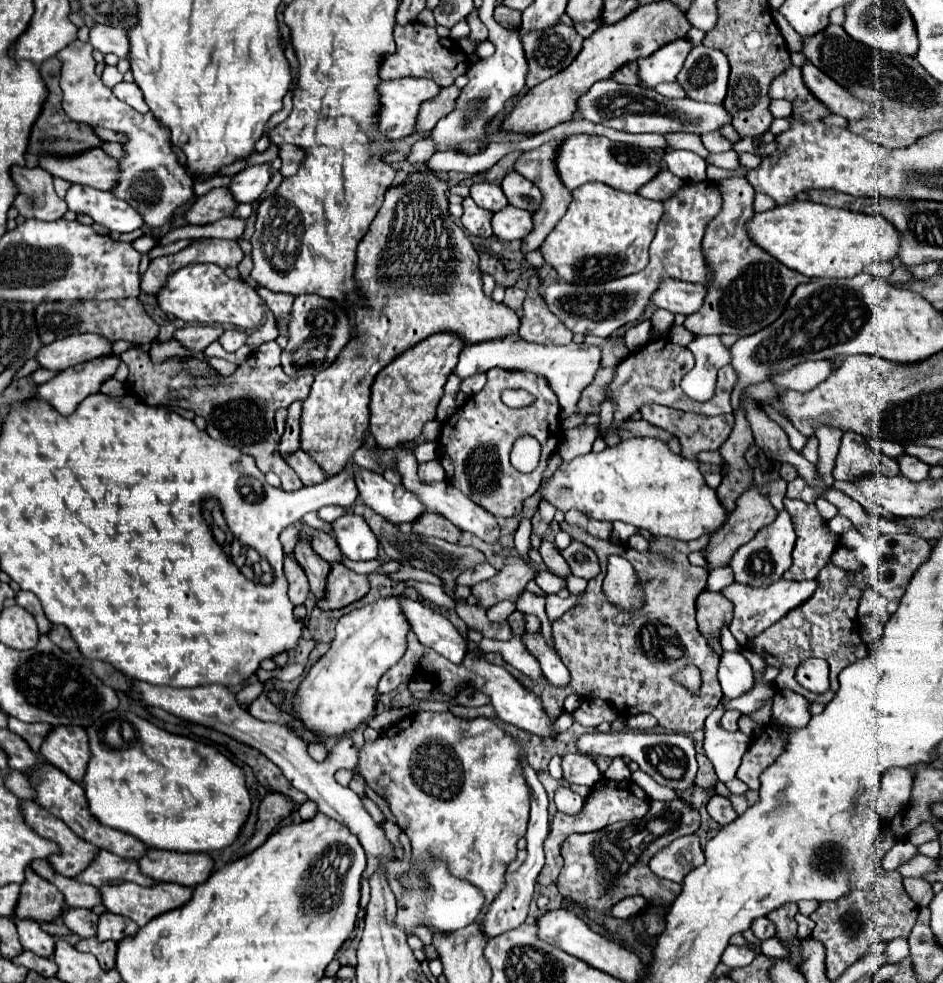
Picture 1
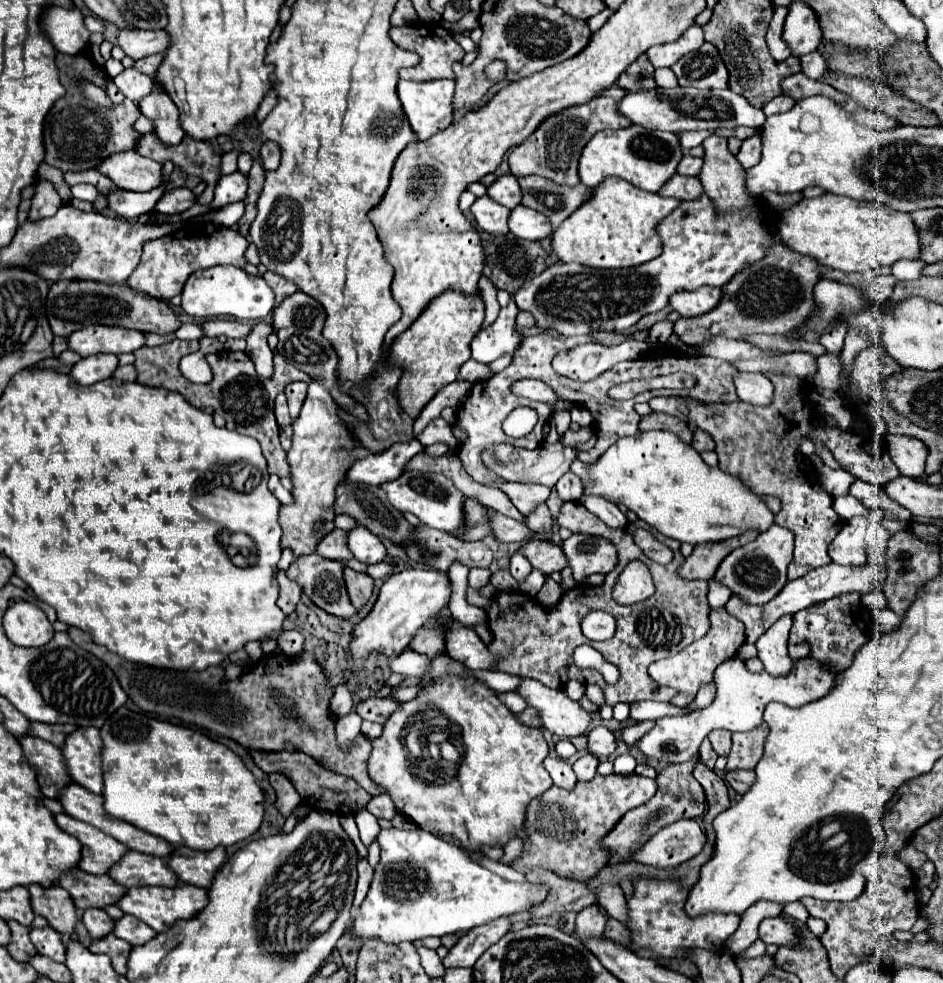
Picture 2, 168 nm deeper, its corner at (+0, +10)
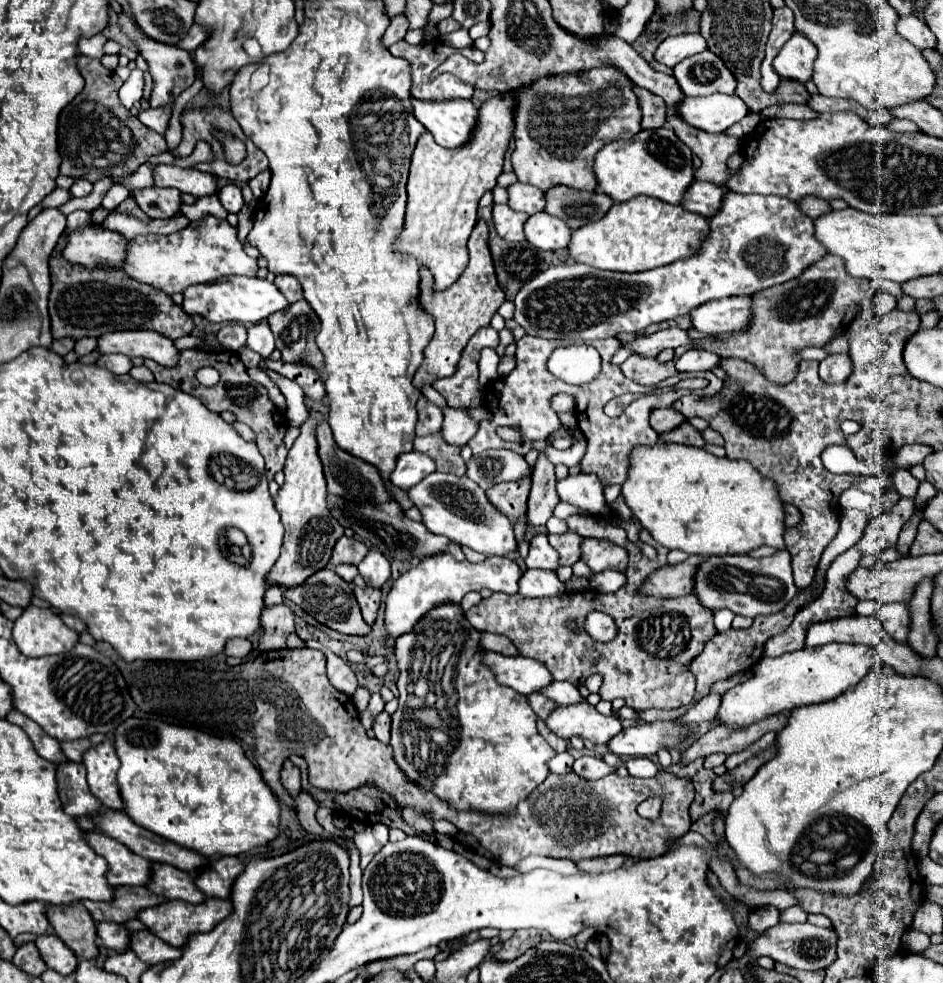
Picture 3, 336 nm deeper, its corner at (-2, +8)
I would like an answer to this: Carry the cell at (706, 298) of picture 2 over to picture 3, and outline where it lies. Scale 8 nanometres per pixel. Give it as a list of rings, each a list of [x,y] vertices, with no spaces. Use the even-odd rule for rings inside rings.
[[[731,296],[725,300],[713,300],[695,308],[691,312],[693,326],[709,336],[725,336],[743,332],[751,324],[753,308],[751,298],[747,296]]]

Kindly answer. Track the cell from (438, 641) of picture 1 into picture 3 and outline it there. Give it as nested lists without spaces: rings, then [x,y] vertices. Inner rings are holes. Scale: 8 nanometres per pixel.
[[[485,652],[485,662],[493,668],[501,684],[517,690],[523,696],[537,694],[553,682],[553,676],[545,664],[525,656],[509,658],[495,652]]]

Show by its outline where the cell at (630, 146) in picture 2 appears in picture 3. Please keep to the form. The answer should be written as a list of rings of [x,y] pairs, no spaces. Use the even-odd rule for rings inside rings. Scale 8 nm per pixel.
[[[671,128],[641,130],[633,140],[615,140],[601,148],[595,158],[599,188],[615,202],[627,202],[639,194],[659,198],[669,204],[681,204],[687,188],[695,182],[691,150]]]

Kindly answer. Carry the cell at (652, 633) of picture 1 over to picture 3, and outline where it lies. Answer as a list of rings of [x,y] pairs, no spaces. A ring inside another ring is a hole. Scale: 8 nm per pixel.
[[[571,516],[567,518],[567,526],[569,530],[581,534],[583,538],[605,538],[605,540],[611,540],[615,542],[617,546],[625,546],[625,550],[629,552],[629,566],[625,570],[627,574],[627,586],[613,592],[613,594],[599,594],[599,592],[565,592],[565,594],[559,594],[559,596],[553,596],[553,598],[525,598],[521,594],[515,594],[515,596],[507,596],[507,594],[493,594],[491,598],[487,600],[481,600],[477,606],[473,606],[471,610],[465,612],[467,620],[471,622],[473,628],[477,628],[479,632],[493,632],[493,634],[501,634],[501,636],[507,636],[515,646],[517,650],[527,656],[527,658],[535,658],[539,662],[543,662],[549,672],[553,674],[555,680],[567,680],[571,684],[579,684],[583,682],[587,676],[591,674],[597,674],[601,672],[603,674],[603,686],[599,690],[601,698],[603,700],[613,700],[613,698],[623,698],[625,704],[629,708],[635,708],[635,710],[647,710],[647,708],[679,708],[680,706],[688,705],[695,695],[696,680],[693,678],[691,672],[683,672],[683,674],[669,674],[667,668],[671,664],[685,664],[689,666],[691,660],[695,656],[701,654],[701,650],[705,648],[705,644],[717,634],[715,626],[713,626],[713,614],[711,610],[703,608],[695,598],[693,594],[691,596],[683,596],[683,598],[671,598],[671,600],[657,600],[657,598],[649,598],[649,596],[639,596],[637,594],[637,588],[641,586],[641,582],[657,568],[665,566],[667,564],[667,548],[657,544],[649,534],[647,530],[641,530],[641,542],[651,542],[651,546],[657,550],[657,558],[655,560],[649,560],[641,554],[641,550],[629,542],[625,530],[601,520],[601,518],[595,518],[595,516]],[[593,610],[603,610],[603,612],[611,612],[611,618],[617,622],[617,636],[611,640],[611,642],[597,642],[593,640],[587,632],[579,630],[579,634],[567,630],[565,622],[569,616],[573,616],[577,620],[577,624],[581,626],[585,622],[585,616]]]

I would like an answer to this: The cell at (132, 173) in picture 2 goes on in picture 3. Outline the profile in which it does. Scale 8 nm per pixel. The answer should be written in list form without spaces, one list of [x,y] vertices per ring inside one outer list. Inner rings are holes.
[[[159,164],[153,172],[155,184],[157,186],[171,186],[177,188],[179,192],[193,194],[195,198],[199,196],[213,196],[219,192],[217,178],[193,168],[181,168],[181,166],[169,166],[169,164]]]

